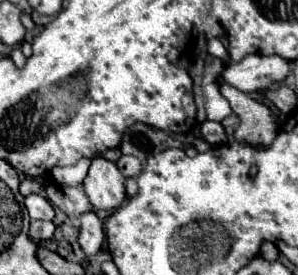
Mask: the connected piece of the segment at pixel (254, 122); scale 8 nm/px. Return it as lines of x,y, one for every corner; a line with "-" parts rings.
221,83
221,93
231,103
233,113
237,113
241,119
241,125
235,129
235,139
269,147
279,131
279,119
273,115
273,111
265,103
255,101
247,93
237,91
227,83

